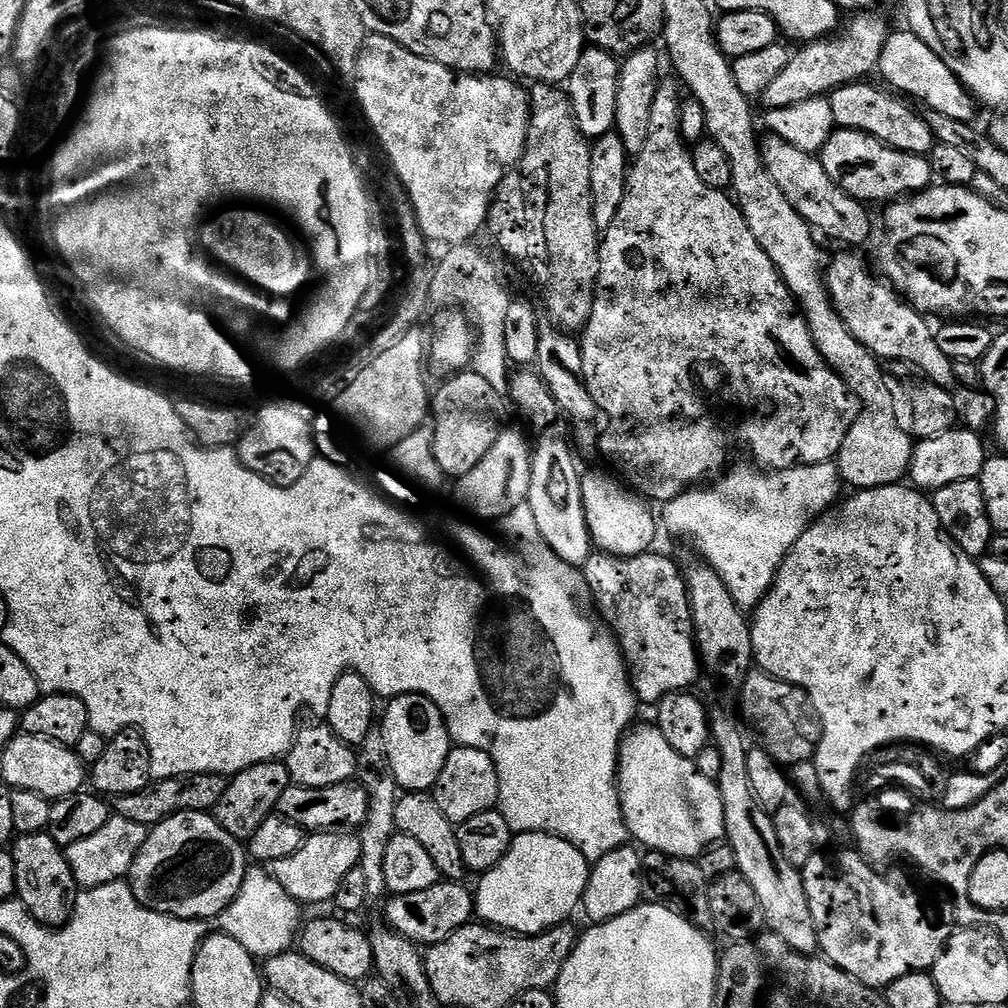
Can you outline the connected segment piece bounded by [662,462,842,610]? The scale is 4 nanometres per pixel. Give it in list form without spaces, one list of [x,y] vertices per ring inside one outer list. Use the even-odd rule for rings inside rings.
[[[832,462],[801,464],[798,468],[779,470],[756,468],[736,468],[725,480],[717,479],[712,482],[717,484],[709,483],[695,490],[686,490],[678,498],[667,501],[663,505],[664,516],[662,512],[663,527],[665,524],[674,535],[689,540],[700,551],[697,552],[699,559],[709,564],[720,575],[722,582],[726,582],[726,590],[730,590],[734,602],[745,610],[755,610],[758,607],[770,590],[794,542],[802,538],[802,534],[817,516],[824,515],[842,496],[840,472]]]

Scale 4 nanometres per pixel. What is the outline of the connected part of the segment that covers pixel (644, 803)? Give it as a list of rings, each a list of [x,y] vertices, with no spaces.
[[[655,723],[639,724],[620,741],[620,769],[616,772],[616,788],[620,792],[628,835],[633,841],[637,840],[637,845],[645,844],[643,847],[653,852],[680,856],[683,860],[698,858],[707,848],[725,839],[720,785],[704,777],[696,769],[695,760],[687,760],[678,754],[678,750],[674,750],[674,746],[662,738],[662,730]]]

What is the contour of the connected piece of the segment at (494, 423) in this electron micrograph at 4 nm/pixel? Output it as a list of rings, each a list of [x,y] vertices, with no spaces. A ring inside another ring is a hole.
[[[460,370],[449,376],[452,377],[437,392],[435,389],[431,397],[430,416],[433,421],[436,419],[434,452],[440,469],[444,471],[445,477],[459,478],[470,474],[470,470],[474,470],[474,466],[478,466],[478,462],[490,454],[494,442],[498,442],[505,427],[506,400],[475,370]]]

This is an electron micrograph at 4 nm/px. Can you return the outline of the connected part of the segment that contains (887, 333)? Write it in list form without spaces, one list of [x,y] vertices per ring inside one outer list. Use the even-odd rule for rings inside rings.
[[[840,256],[836,261],[829,263],[826,268],[826,279],[828,290],[832,293],[832,302],[838,310],[844,324],[850,329],[851,333],[864,346],[866,346],[877,359],[889,362],[888,360],[902,360],[908,364],[916,366],[922,370],[931,383],[940,388],[947,388],[950,398],[954,398],[956,415],[962,421],[963,427],[973,430],[984,430],[984,427],[991,425],[994,420],[994,401],[987,391],[980,388],[971,388],[964,386],[960,380],[957,380],[955,373],[955,363],[942,352],[935,338],[935,329],[929,325],[923,313],[918,312],[907,301],[902,299],[901,293],[895,288],[889,286],[883,279],[871,276],[864,269],[864,260],[860,256]]]

